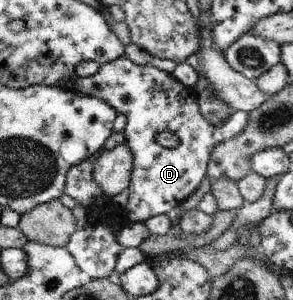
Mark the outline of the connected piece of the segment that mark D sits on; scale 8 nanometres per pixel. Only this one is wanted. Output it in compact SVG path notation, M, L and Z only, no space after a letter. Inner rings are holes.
M121 56L115 61L101 65L94 76L69 78L64 82L64 86L73 93L105 100L118 114L122 113L127 118L124 134L133 154L133 171L127 189L130 196L126 205L130 225L137 222L143 223L158 215L168 215L172 209L189 198L208 174L210 155L215 146L231 139L232 136L241 135L249 123L249 113L235 111L235 114L229 116L222 124L218 126L209 124L201 115L194 90L185 87L177 78L174 78L172 73L158 70L155 66L137 66L127 56ZM165 130L173 131L180 139L180 144L175 149L161 147L154 140L157 133Z

